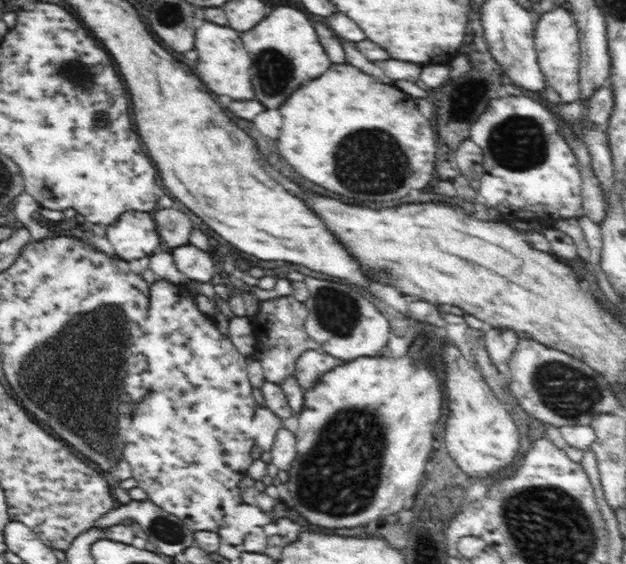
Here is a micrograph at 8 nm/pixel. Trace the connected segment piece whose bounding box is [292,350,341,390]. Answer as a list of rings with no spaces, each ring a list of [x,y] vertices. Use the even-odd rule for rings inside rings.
[[[308,350],[298,357],[292,375],[295,376],[298,384],[306,390],[312,388],[313,384],[316,384],[325,372],[340,365],[340,360],[330,354],[321,350]]]

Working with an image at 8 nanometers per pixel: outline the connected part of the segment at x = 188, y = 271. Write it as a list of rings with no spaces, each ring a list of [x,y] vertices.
[[[192,244],[170,249],[175,266],[190,282],[210,282],[218,274],[219,266],[214,264],[216,252],[206,252]]]

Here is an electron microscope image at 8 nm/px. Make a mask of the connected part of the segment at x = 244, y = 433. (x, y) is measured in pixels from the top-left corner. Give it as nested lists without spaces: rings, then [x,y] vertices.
[[[159,279],[156,282],[150,282],[147,286],[150,286],[148,288],[150,290],[150,296],[148,296],[148,320],[150,320],[150,328],[152,328],[150,330],[152,350],[146,356],[148,356],[150,372],[156,378],[156,382],[154,382],[154,386],[150,386],[150,391],[142,398],[142,402],[136,406],[136,410],[134,410],[134,414],[131,416],[132,429],[129,432],[132,434],[132,437],[130,437],[128,442],[125,442],[123,459],[126,459],[126,462],[130,464],[132,477],[136,479],[137,487],[144,490],[154,504],[158,504],[166,512],[181,518],[182,522],[193,532],[217,532],[219,526],[224,524],[226,516],[236,516],[236,508],[240,504],[244,504],[239,484],[246,476],[246,471],[253,461],[250,452],[252,452],[252,446],[255,445],[255,442],[252,442],[252,438],[250,438],[252,429],[246,428],[246,426],[252,425],[248,424],[248,420],[242,418],[242,416],[252,416],[256,412],[257,403],[254,401],[254,397],[252,397],[253,387],[250,385],[250,381],[248,381],[248,370],[253,368],[254,364],[247,356],[240,353],[228,336],[220,333],[212,317],[202,313],[196,307],[196,303],[191,300],[190,294],[183,284],[172,284],[170,281]]]

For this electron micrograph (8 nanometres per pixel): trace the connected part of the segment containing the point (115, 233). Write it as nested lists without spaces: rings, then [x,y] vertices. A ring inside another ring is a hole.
[[[124,212],[106,228],[106,238],[122,260],[149,257],[160,246],[160,235],[149,212]]]

